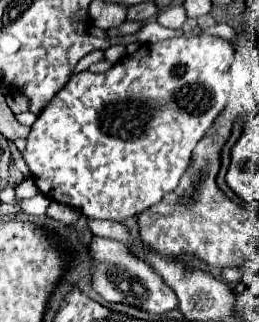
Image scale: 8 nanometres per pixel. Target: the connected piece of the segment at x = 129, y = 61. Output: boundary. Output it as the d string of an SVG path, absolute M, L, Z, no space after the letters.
M187 35L143 43L133 55L123 57L101 75L83 71L71 77L33 123L23 151L39 191L51 201L79 209L87 219L123 221L159 203L165 193L177 187L197 141L223 111L229 97L227 71L233 55L233 47L221 37Z

